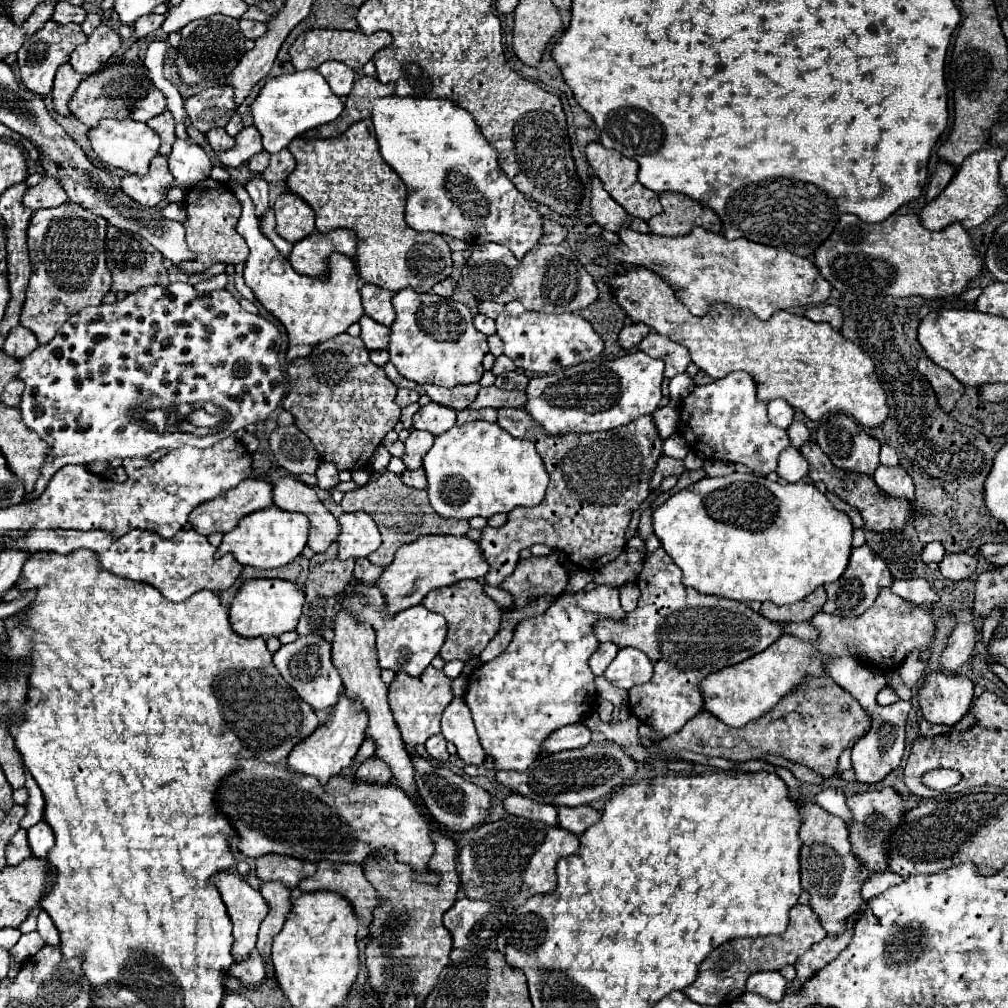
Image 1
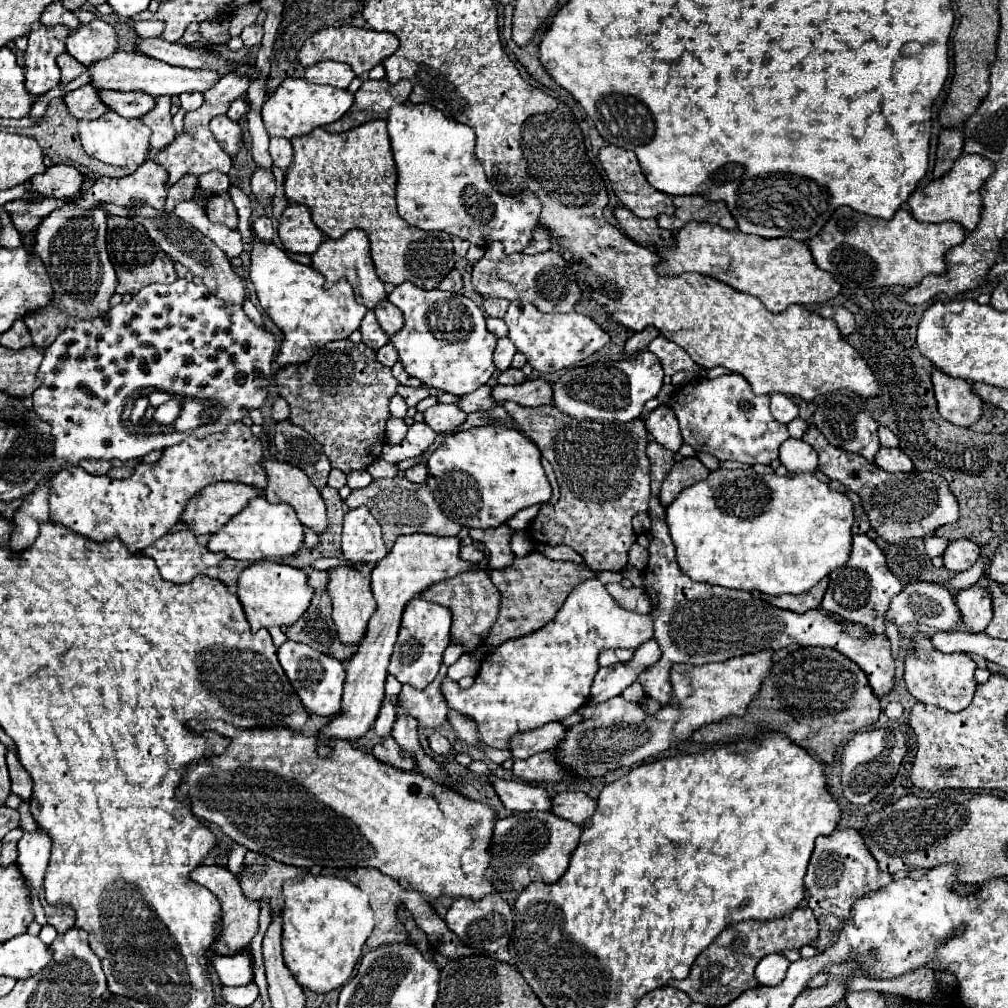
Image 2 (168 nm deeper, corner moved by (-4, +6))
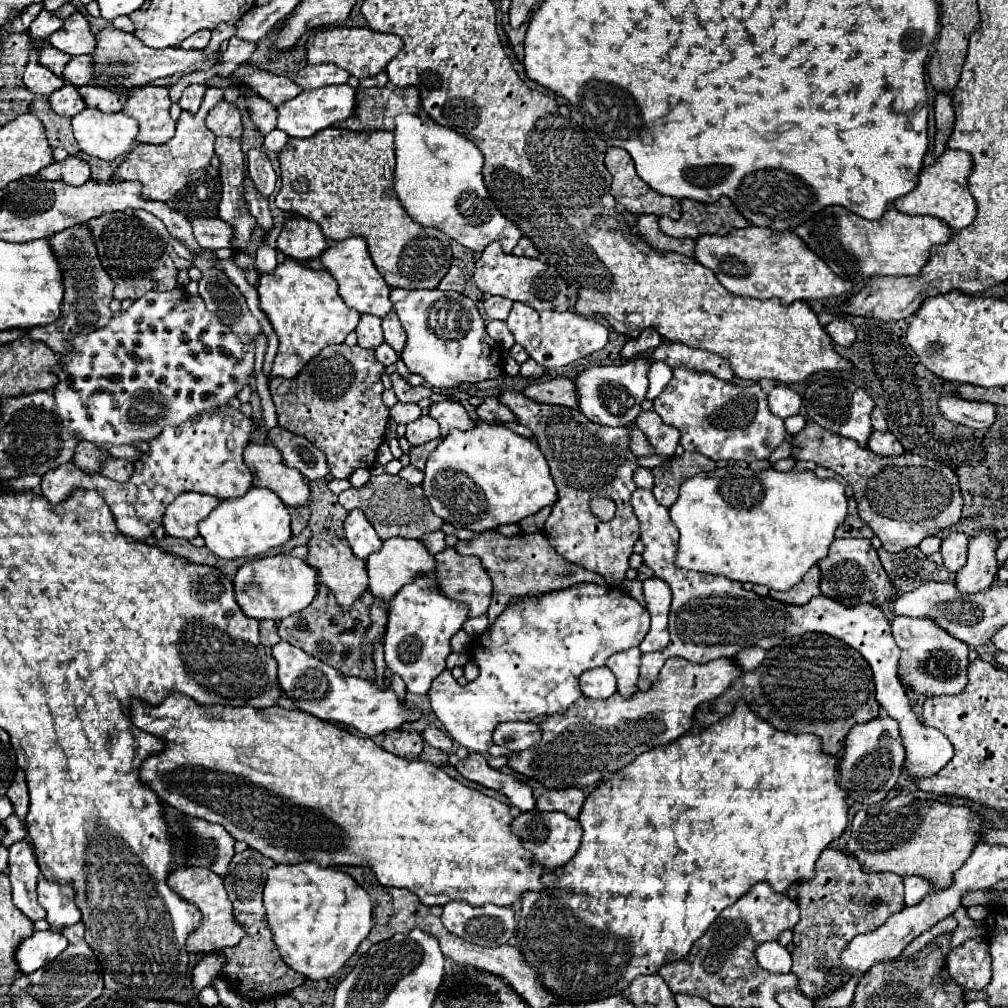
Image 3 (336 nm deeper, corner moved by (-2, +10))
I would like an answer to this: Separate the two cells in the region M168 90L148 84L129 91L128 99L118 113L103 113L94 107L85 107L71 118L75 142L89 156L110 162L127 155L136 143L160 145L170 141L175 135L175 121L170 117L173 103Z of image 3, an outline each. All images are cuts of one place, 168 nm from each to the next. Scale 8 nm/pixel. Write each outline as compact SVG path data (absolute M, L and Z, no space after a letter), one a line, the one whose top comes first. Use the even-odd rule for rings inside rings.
M148 84L144 87L129 91L127 94L128 99L124 103L121 113L136 119L139 130L137 131L136 140L137 144L156 144L160 145L172 139L175 135L175 121L170 117L170 106L173 104L168 95L168 88Z
M85 107L78 115L71 118L71 127L75 142L82 152L104 161L120 160L136 144L136 135L139 130L136 119L124 113L103 113L94 107Z

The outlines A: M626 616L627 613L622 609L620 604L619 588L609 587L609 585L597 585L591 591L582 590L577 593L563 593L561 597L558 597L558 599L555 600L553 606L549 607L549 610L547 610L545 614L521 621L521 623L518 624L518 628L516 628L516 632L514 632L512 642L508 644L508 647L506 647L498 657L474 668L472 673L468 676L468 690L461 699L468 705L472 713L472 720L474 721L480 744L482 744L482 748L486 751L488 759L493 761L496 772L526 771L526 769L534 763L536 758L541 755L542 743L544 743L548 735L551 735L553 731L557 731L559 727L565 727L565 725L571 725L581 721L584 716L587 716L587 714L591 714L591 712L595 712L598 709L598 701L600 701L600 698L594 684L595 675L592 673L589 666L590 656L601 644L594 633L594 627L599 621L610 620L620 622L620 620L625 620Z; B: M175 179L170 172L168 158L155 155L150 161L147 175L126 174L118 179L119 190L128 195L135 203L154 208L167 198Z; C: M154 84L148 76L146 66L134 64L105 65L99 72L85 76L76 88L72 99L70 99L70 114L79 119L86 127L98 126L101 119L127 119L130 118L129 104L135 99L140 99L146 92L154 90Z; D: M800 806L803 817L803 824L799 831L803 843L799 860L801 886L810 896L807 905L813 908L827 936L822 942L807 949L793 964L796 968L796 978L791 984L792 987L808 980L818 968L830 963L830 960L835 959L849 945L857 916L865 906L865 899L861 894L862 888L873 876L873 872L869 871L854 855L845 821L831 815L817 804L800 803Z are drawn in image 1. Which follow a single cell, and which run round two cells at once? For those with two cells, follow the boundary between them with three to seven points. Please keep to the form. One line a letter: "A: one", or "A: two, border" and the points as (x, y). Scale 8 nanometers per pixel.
A: one
B: one
C: one
D: two, border (857, 915), (854, 914), (846, 922), (846, 927), (840, 935), (826, 936)

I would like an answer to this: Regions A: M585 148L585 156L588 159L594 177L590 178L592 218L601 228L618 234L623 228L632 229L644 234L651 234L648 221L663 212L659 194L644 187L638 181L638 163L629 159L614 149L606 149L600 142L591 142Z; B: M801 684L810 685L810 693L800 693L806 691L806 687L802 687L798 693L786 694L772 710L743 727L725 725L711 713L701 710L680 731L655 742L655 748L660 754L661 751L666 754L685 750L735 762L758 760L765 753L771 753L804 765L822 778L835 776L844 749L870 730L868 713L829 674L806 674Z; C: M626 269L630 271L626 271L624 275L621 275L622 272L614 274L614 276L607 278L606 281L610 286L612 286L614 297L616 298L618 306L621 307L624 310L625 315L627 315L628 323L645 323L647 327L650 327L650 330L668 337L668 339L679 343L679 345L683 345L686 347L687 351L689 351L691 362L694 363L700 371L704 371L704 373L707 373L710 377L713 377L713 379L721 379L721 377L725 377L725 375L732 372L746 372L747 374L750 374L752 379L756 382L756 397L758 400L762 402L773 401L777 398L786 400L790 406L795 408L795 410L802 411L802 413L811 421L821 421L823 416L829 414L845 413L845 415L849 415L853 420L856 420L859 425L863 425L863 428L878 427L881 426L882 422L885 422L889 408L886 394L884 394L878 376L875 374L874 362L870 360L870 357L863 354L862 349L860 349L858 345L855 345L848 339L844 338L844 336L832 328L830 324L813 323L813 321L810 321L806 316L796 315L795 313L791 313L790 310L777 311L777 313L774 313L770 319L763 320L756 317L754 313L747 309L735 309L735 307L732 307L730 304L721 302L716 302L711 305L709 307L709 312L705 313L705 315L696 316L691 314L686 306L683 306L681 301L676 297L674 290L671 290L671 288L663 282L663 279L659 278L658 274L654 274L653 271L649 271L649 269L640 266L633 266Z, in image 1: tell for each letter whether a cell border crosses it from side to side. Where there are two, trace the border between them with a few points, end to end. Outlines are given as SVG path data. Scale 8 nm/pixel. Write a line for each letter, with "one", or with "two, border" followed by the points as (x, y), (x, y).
A: two, border (594, 177), (600, 181), (603, 188), (629, 214), (647, 221)
B: one
C: one

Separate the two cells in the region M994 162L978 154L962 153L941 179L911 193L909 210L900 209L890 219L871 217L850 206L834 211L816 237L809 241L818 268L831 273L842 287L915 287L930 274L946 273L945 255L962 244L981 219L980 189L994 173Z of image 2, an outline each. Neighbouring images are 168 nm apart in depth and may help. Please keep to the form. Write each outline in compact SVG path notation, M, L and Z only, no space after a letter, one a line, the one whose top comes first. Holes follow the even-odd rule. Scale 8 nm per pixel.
M962 153L952 169L941 179L933 180L925 188L916 188L911 193L907 202L910 214L920 223L938 224L953 221L962 225L967 232L971 232L981 219L983 203L980 189L994 170L994 162L987 157Z
M850 206L834 211L816 237L809 241L818 268L831 273L842 287L915 287L930 274L946 273L945 255L962 244L967 231L959 223L920 223L910 211L900 209L890 219L871 217Z

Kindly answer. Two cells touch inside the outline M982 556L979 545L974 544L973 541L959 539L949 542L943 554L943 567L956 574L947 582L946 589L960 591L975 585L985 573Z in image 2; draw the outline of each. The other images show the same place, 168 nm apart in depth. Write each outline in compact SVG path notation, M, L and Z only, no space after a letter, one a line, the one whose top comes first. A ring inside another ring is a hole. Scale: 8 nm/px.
M959 539L958 541L949 542L943 554L943 567L947 571L961 573L970 569L978 561L980 555L980 547L974 544L973 541Z
M980 555L978 561L976 561L970 569L962 571L961 573L956 573L952 578L950 578L945 585L946 589L948 589L948 591L958 589L958 591L960 591L961 589L971 587L973 584L975 585L980 577L985 573L982 556L983 555Z

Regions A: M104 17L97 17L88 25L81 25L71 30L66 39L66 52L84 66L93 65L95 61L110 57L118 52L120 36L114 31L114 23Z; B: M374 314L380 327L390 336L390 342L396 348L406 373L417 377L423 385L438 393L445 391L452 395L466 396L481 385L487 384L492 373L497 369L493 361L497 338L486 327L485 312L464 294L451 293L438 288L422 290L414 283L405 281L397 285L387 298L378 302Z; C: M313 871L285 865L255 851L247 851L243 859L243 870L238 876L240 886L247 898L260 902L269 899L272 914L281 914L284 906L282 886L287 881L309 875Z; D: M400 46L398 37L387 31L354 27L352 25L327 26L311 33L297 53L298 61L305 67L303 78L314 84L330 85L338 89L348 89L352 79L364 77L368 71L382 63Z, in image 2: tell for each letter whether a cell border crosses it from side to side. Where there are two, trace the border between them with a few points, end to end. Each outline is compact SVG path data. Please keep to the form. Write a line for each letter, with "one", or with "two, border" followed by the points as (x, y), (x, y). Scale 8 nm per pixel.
A: one
B: two, border (386, 298), (401, 312), (403, 318), (402, 325), (391, 338)
C: one
D: two, border (305, 68), (324, 59), (339, 60), (345, 62), (356, 76)

